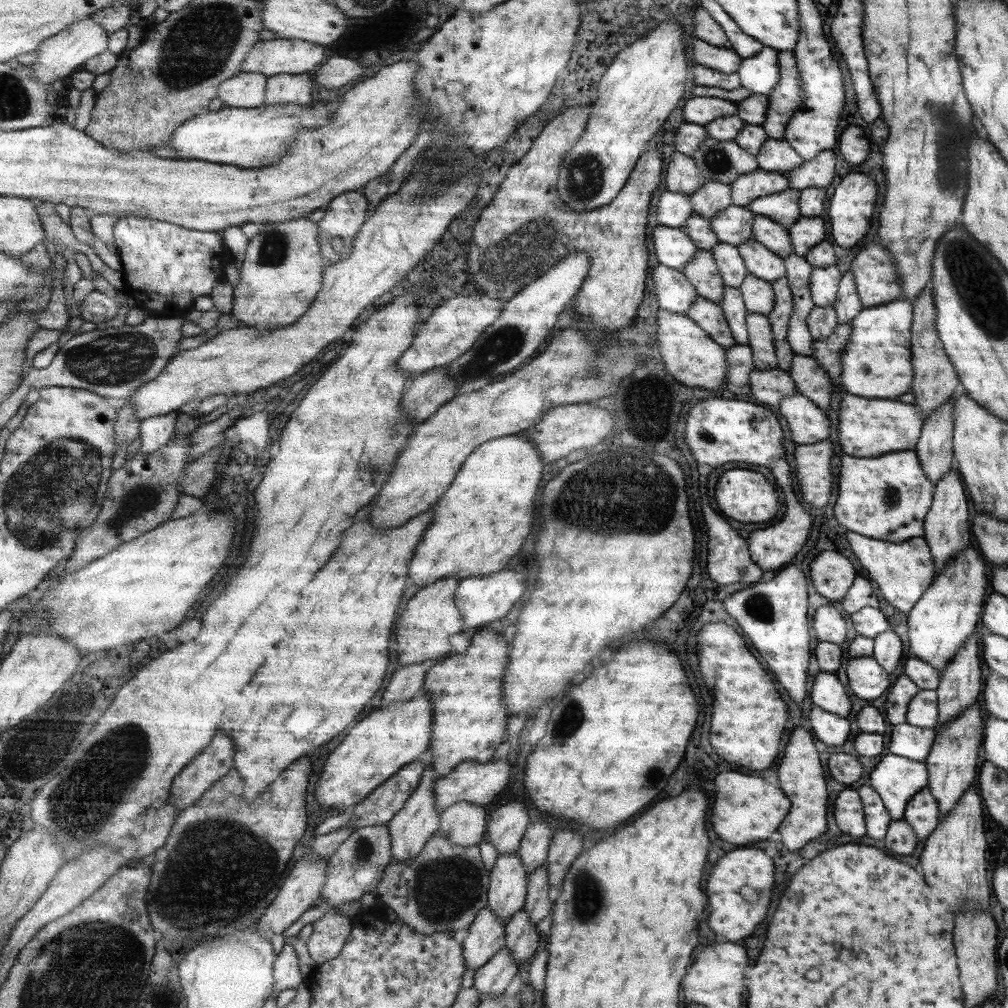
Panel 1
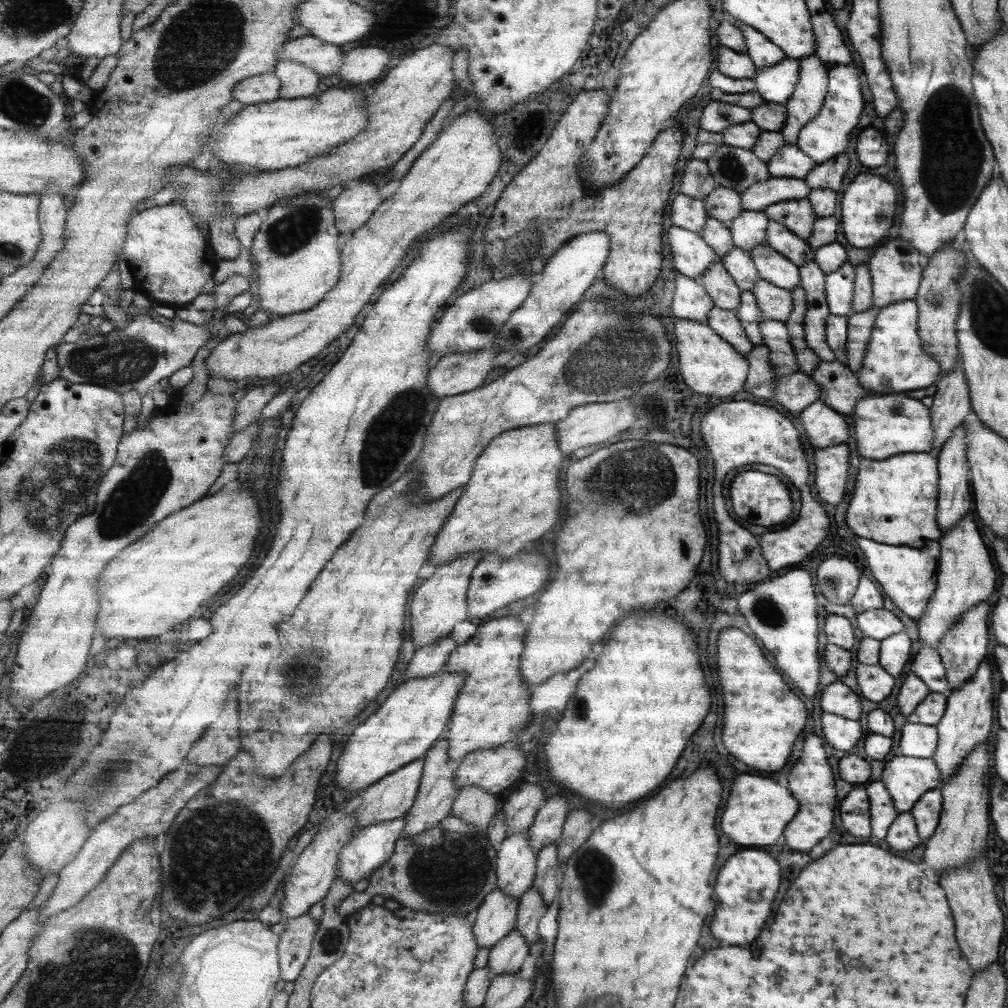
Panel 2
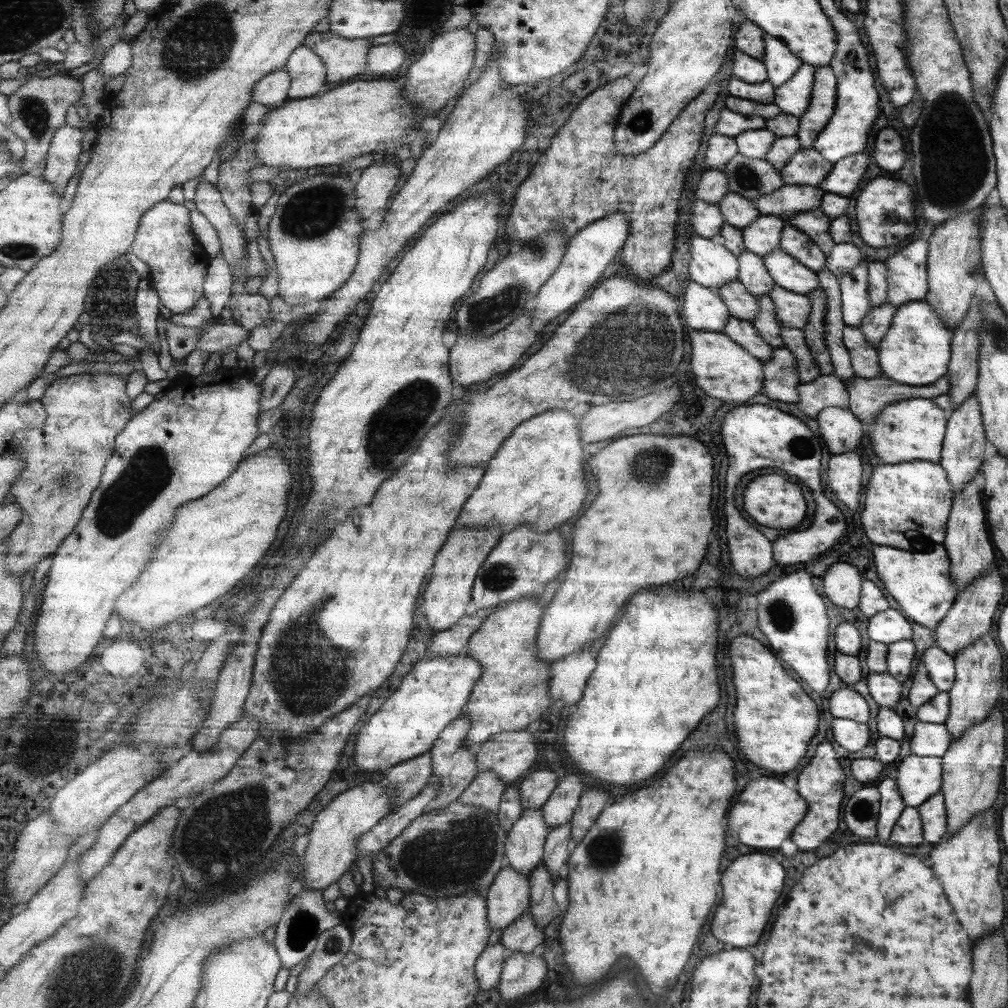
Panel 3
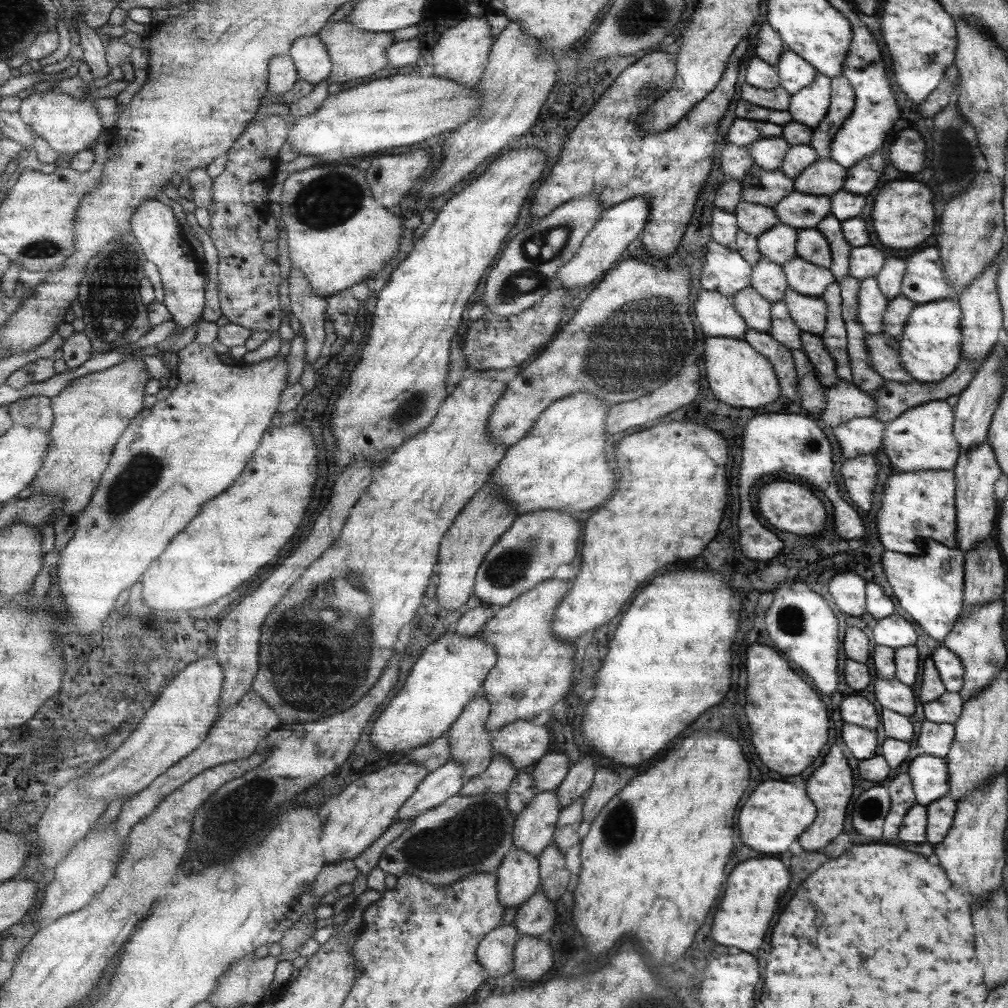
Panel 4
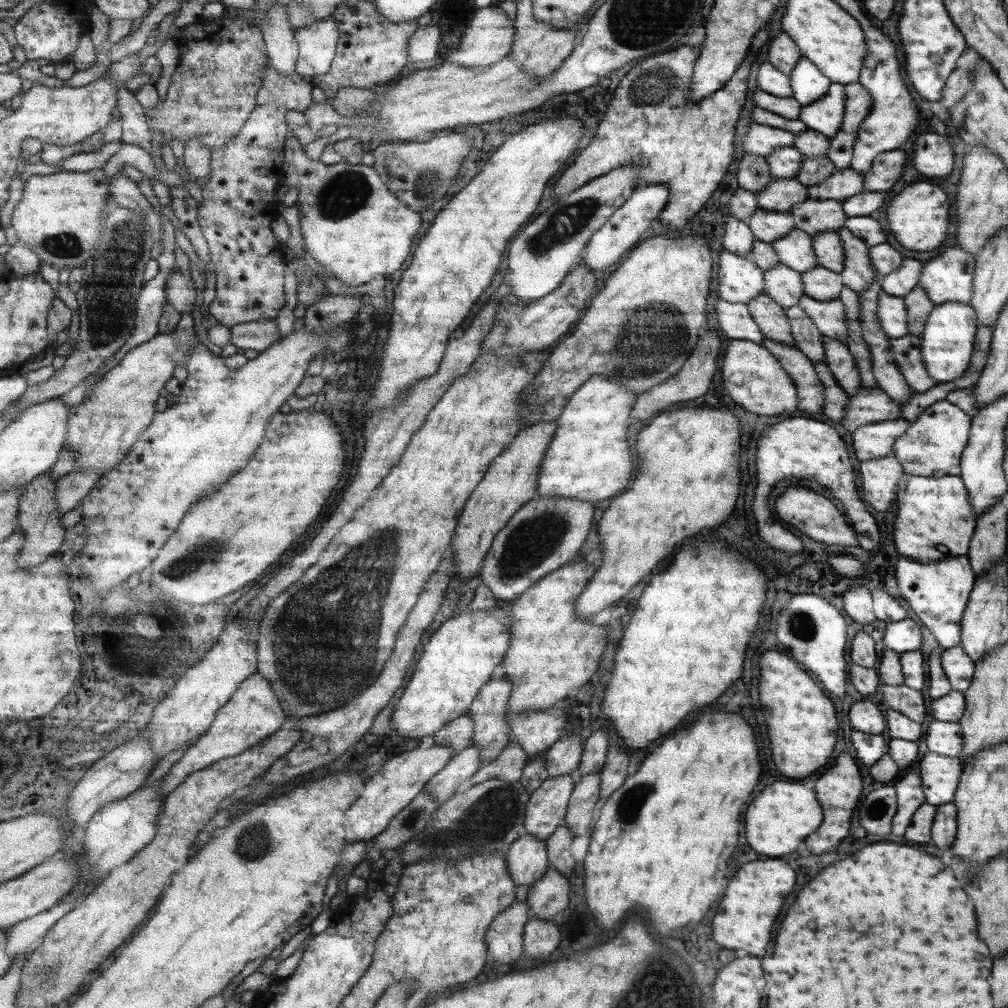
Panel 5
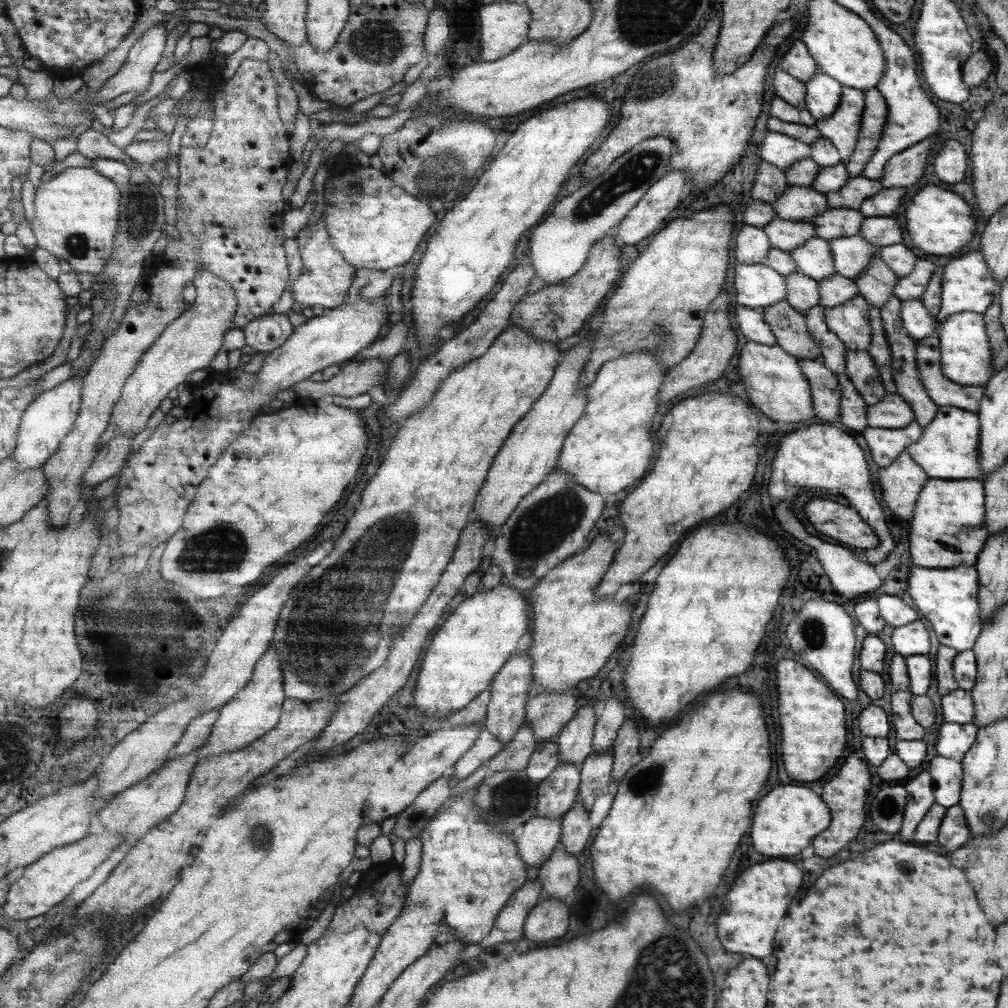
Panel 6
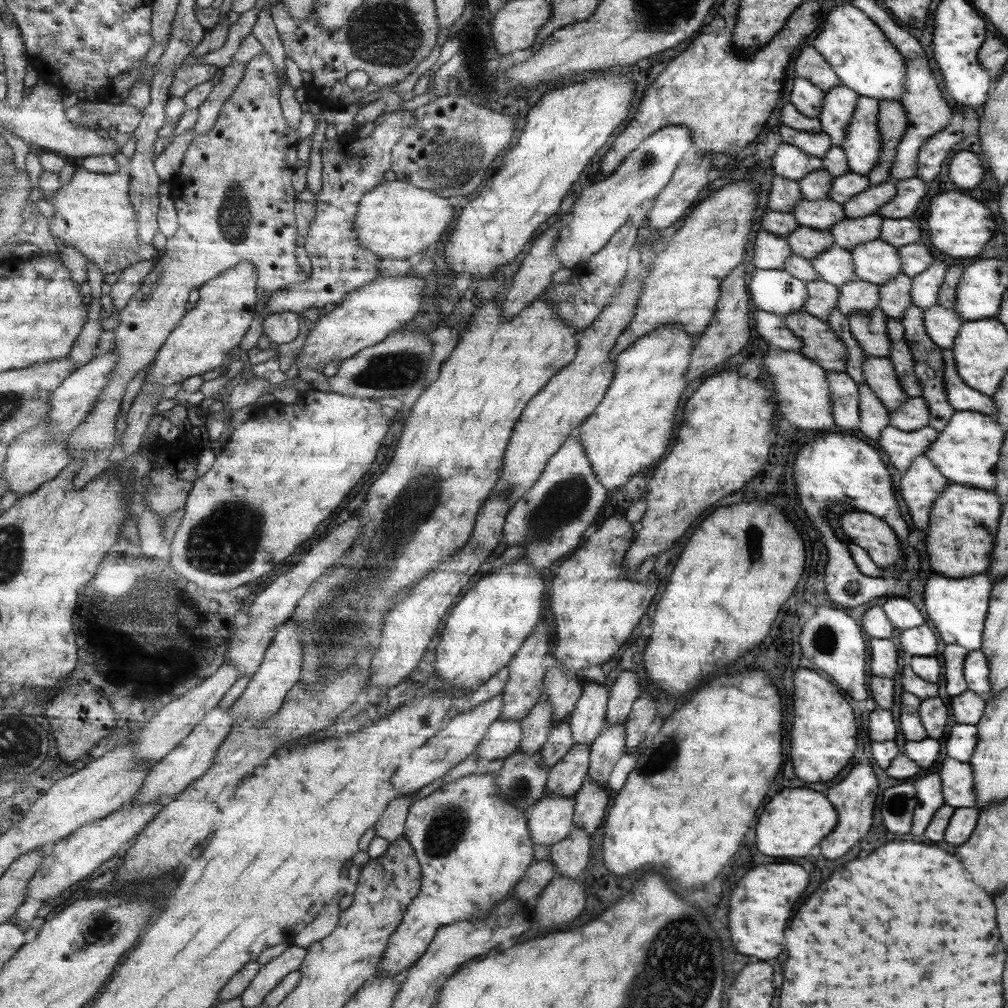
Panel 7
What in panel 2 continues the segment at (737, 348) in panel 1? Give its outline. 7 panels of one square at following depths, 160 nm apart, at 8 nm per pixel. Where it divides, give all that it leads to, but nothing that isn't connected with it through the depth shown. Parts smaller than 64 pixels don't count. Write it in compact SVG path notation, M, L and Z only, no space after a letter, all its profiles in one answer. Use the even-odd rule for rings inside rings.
M763 344L754 345L752 352L744 355L750 368L743 391L749 392L757 398L773 398L772 382L774 382L776 374L768 356L769 351Z

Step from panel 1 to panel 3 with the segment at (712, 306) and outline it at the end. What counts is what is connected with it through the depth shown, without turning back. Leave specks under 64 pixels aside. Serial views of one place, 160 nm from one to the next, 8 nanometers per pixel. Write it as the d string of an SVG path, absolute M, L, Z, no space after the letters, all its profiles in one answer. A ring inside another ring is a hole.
M730 316L721 333L728 335L734 343L744 347L750 355L761 362L766 362L772 357L773 347L761 338L761 334L750 322Z

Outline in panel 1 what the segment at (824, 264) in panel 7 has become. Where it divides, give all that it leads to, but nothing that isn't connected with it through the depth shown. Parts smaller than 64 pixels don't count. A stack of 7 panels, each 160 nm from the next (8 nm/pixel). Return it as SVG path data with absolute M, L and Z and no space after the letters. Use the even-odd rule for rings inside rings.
M729 205L725 210L710 218L711 230L721 243L740 246L754 238L752 224L754 214L745 207Z

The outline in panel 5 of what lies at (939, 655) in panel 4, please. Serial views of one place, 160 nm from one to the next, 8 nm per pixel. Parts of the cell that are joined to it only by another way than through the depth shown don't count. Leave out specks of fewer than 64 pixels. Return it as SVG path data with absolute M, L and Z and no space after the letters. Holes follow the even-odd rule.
M959 645L944 649L941 653L941 666L951 690L963 692L971 684L975 664Z

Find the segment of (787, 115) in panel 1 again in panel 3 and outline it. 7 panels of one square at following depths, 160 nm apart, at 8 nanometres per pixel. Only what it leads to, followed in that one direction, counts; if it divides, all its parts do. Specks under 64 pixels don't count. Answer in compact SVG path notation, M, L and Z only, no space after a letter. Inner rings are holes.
M817 66L809 106L799 117L796 137L801 149L811 149L832 118L837 101L837 78L832 67Z

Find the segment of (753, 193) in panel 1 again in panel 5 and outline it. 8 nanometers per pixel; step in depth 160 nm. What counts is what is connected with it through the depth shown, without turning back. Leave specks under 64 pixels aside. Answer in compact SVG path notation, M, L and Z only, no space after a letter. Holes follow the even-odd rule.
M808 199L796 204L789 214L794 218L794 228L808 235L827 231L837 233L848 220L841 202L836 200Z

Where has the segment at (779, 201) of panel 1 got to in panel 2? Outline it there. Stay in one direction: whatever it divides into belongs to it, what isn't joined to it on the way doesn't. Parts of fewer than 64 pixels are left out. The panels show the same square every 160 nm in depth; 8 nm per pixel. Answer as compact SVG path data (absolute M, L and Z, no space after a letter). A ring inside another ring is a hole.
M807 198L770 204L763 212L769 221L781 223L797 237L804 240L808 240L811 236L813 223L818 219Z

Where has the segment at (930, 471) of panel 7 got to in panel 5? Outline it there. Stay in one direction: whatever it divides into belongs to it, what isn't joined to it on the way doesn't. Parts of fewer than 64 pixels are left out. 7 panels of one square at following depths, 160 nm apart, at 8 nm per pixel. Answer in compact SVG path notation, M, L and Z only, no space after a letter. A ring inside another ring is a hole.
M887 457L859 462L861 494L877 512L891 515L907 475L897 460Z

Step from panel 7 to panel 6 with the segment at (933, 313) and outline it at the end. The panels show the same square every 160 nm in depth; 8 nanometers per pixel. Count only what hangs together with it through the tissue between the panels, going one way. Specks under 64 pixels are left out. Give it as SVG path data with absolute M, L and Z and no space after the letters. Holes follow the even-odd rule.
M919 300L902 301L900 316L905 330L915 339L919 340L929 336L939 327L936 317L931 317Z

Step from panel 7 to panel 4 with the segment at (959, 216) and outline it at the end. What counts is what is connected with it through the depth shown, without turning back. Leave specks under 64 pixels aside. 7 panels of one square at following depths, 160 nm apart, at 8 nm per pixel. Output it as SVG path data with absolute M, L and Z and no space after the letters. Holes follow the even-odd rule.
M911 180L886 182L875 194L875 201L871 207L871 222L879 242L889 248L915 248L925 242L927 236L933 234L935 214L933 214L933 194L927 186Z

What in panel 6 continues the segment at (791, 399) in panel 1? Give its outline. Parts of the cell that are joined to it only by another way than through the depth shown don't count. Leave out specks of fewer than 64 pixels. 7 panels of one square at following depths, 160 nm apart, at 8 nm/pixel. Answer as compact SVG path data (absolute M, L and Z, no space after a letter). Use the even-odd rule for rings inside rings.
M912 420L905 428L866 427L858 435L867 444L869 454L877 467L889 467L891 463L921 438L922 426Z

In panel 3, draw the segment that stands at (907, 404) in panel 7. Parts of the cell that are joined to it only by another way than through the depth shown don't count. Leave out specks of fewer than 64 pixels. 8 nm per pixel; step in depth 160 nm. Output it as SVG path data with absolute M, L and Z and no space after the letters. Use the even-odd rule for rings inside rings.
M820 375L816 380L798 386L796 407L809 418L815 419L823 408L848 408L848 392L844 382L835 375Z

